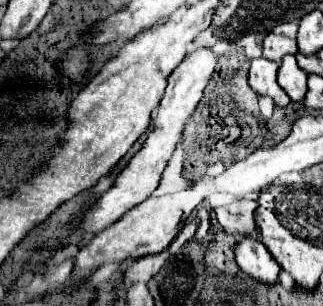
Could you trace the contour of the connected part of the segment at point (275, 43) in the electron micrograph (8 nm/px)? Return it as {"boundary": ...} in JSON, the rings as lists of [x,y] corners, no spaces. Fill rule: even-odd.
{"boundary":[[[276,33],[266,35],[262,47],[264,47],[264,57],[270,61],[282,61],[284,55],[288,55],[288,53],[296,55],[298,53],[296,39],[290,39],[286,35],[276,35]]]}

